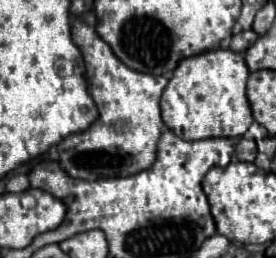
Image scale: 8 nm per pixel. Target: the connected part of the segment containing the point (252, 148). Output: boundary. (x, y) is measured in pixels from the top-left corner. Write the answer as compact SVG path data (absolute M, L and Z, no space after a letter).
M241 138L241 140L237 142L237 146L235 146L235 156L237 156L237 160L241 160L241 162L253 162L255 156L257 156L257 146L255 146L255 142L249 140L249 138Z

